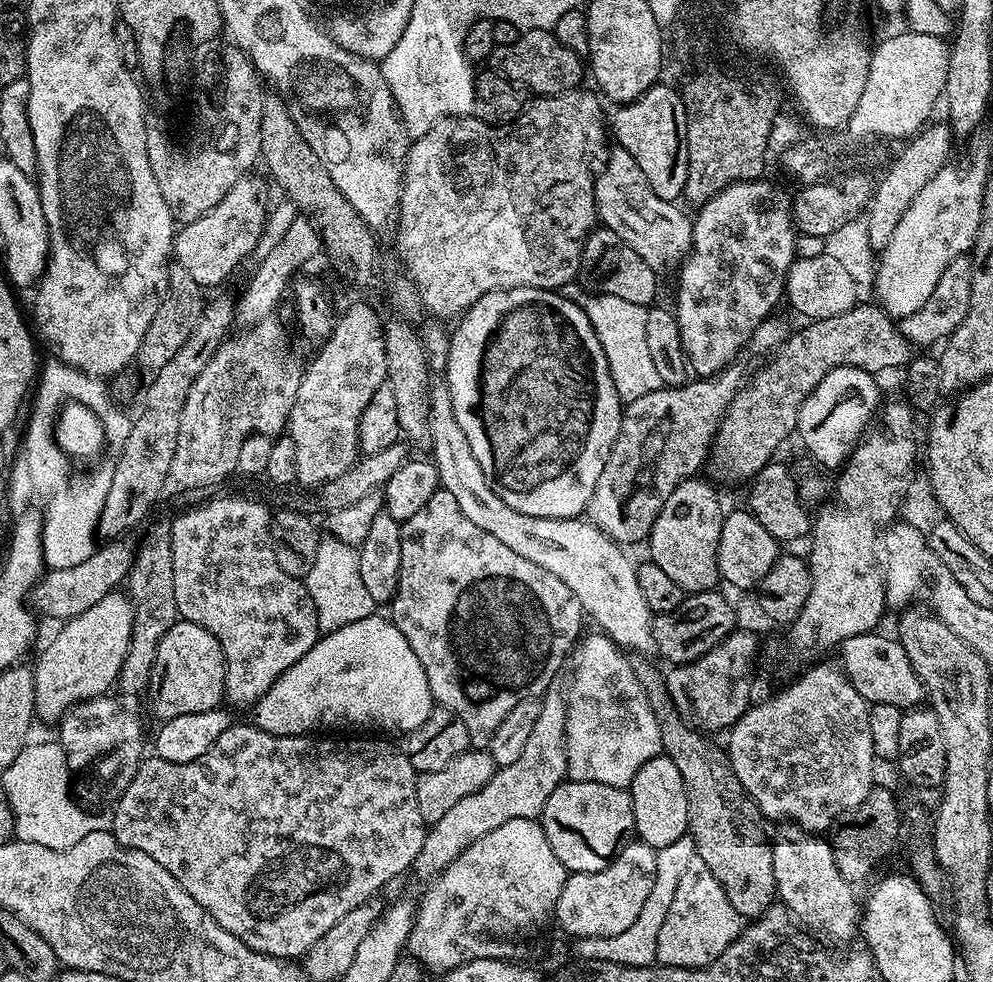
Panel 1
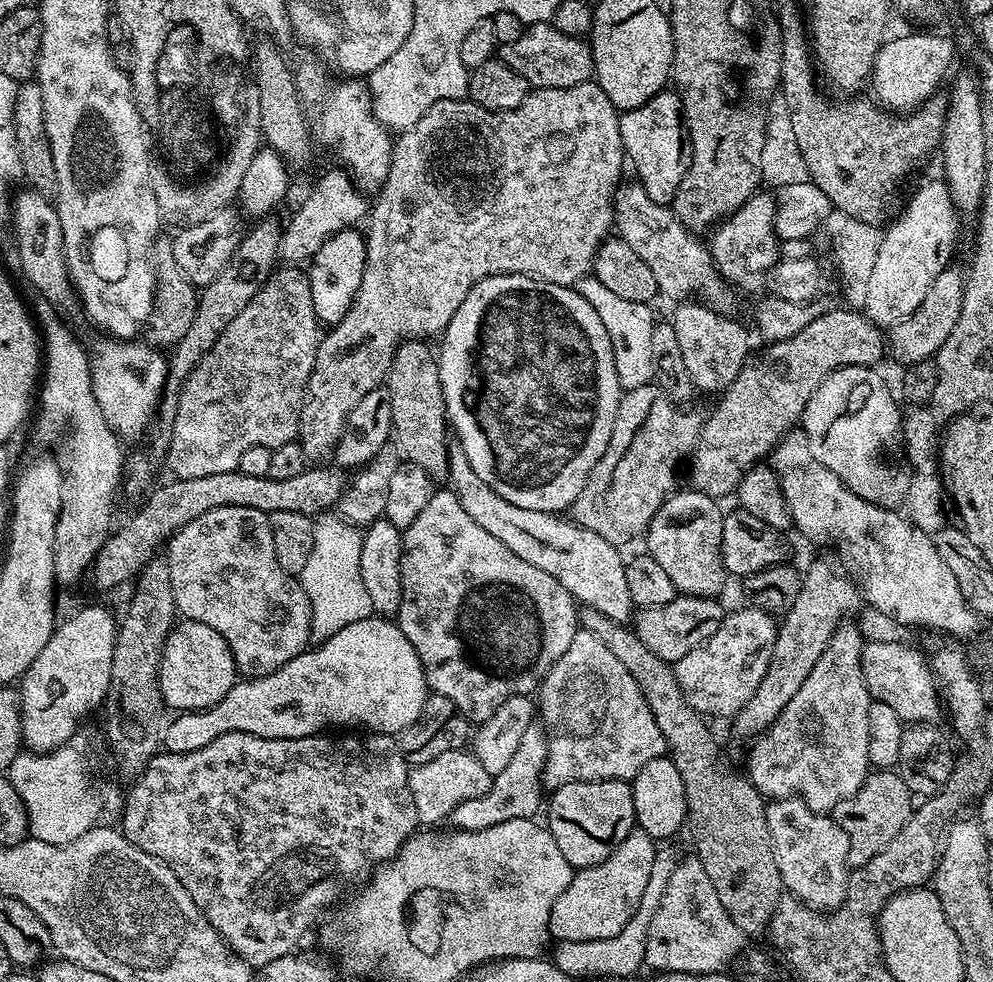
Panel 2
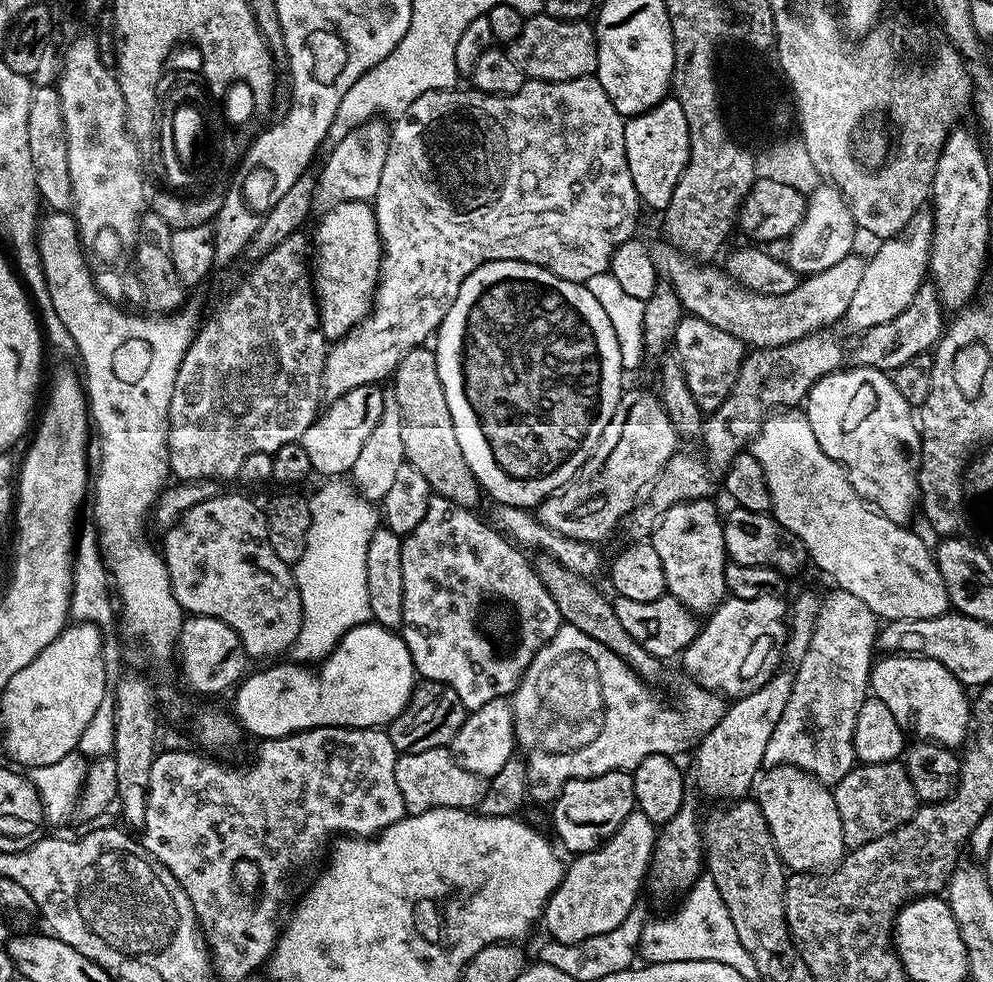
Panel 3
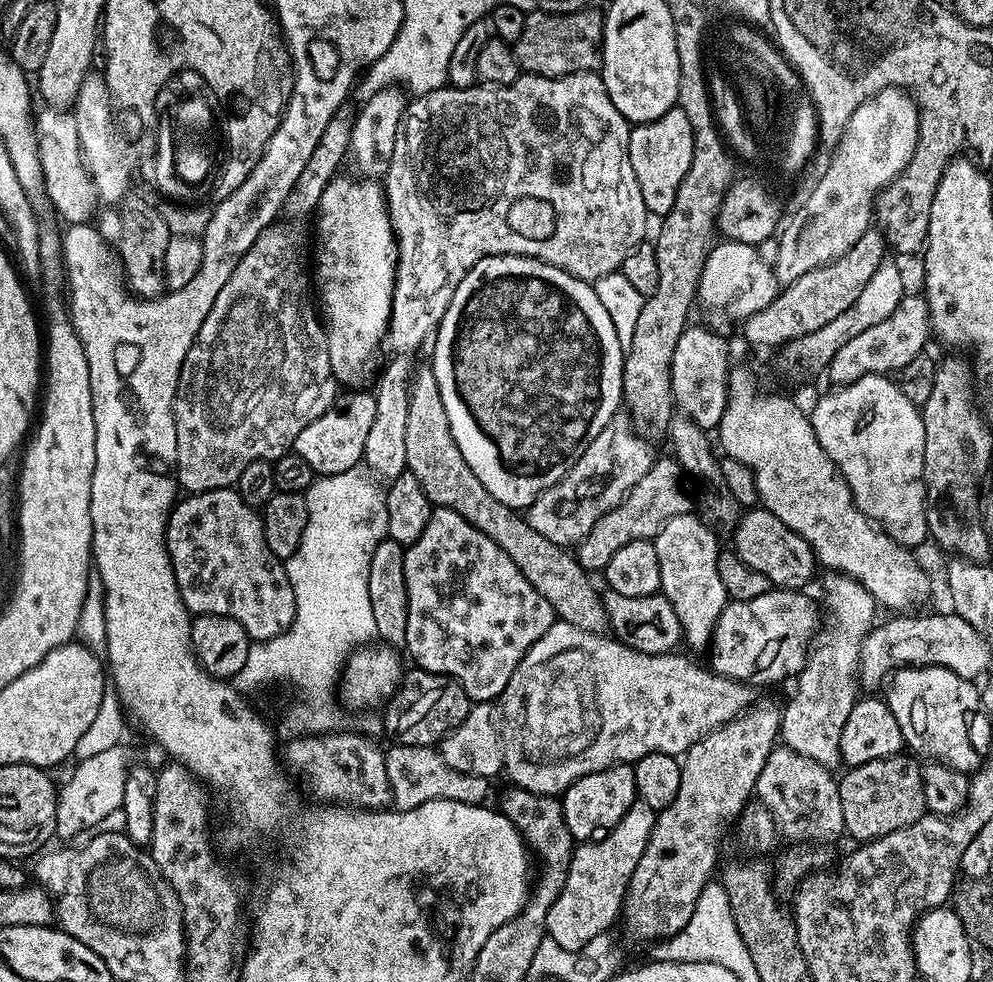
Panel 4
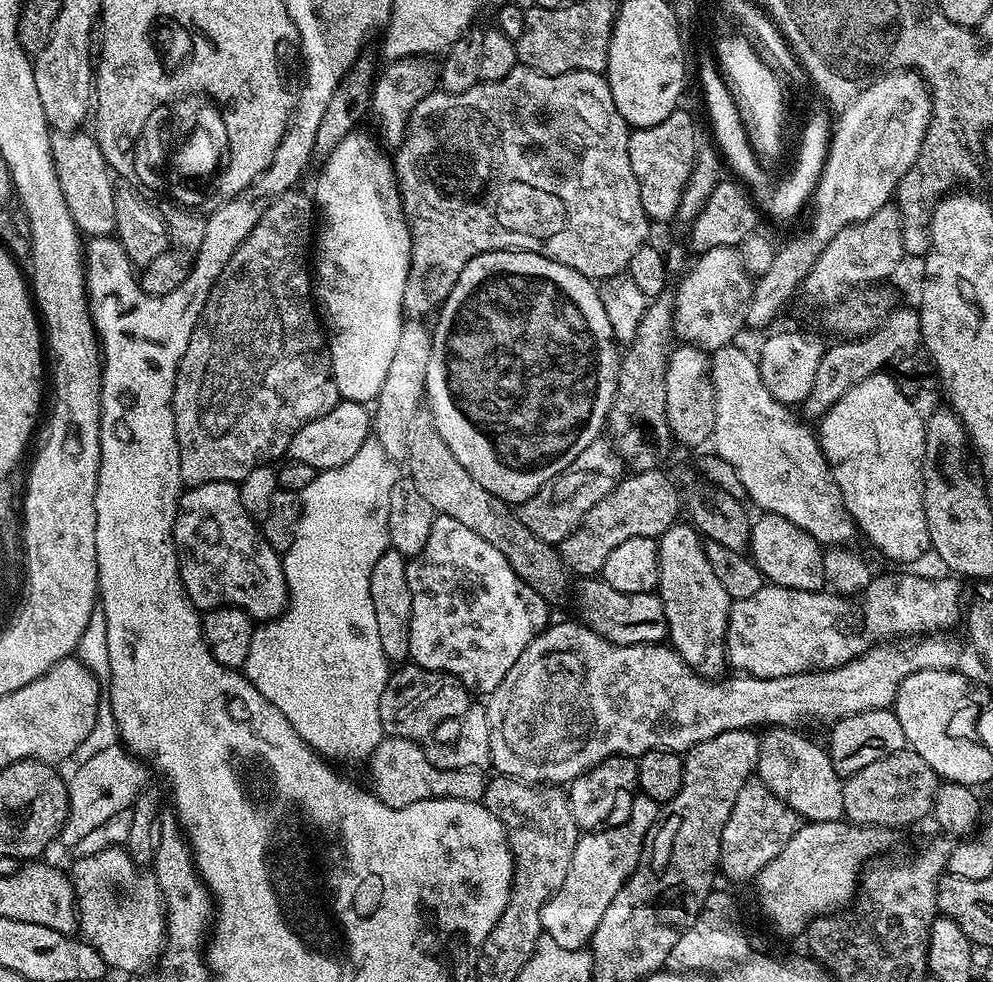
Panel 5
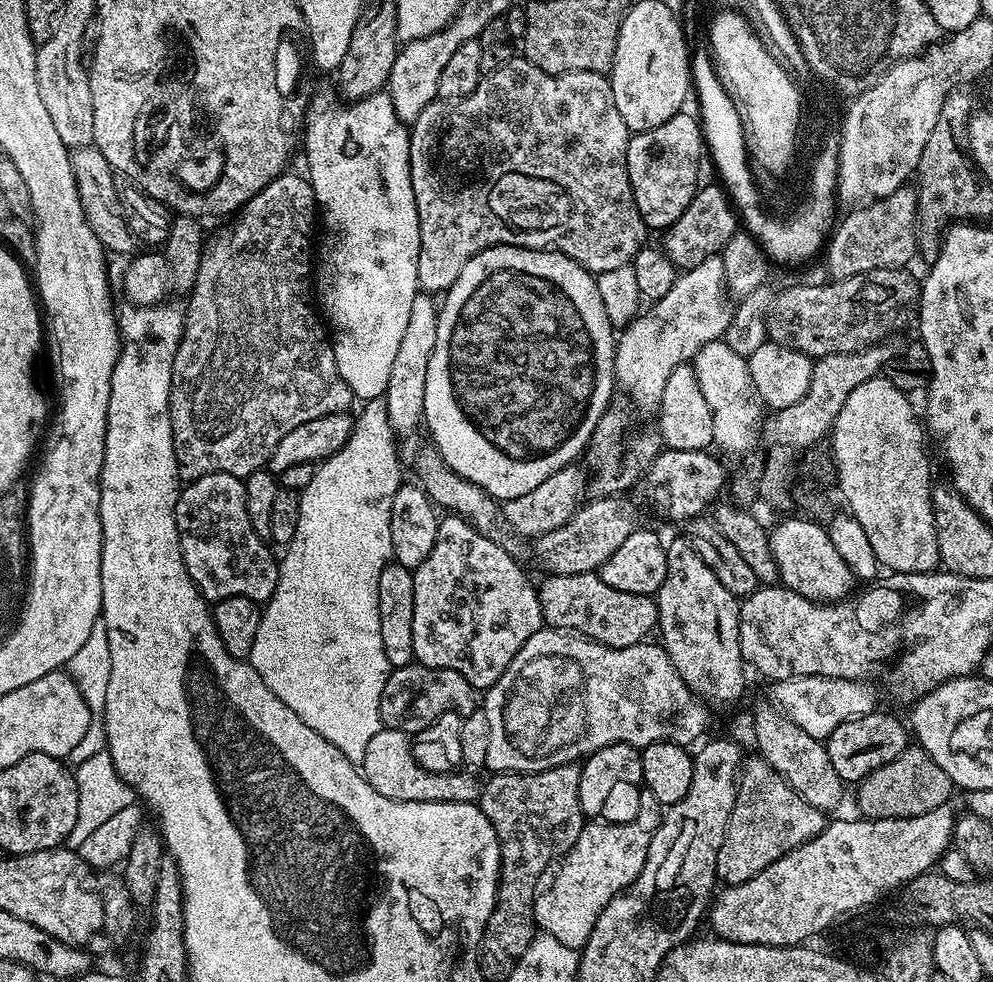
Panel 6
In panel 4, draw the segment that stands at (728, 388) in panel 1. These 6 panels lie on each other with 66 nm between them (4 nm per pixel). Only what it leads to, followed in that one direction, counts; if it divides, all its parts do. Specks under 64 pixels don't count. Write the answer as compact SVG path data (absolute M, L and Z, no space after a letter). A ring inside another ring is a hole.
M624 414L613 416L602 434L586 446L582 458L574 462L572 469L557 484L534 498L526 510L526 519L531 528L542 534L542 538L550 538L550 542L565 546L579 545L586 534L594 530L598 518L621 504L638 478L650 470L654 459L652 448L632 429L627 418Z

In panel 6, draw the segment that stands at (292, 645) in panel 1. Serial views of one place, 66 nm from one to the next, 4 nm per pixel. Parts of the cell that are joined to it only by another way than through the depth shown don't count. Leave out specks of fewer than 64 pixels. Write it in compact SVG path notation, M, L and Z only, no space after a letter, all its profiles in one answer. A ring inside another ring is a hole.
M219 472L185 483L176 503L176 525L186 570L205 600L215 602L245 596L257 602L266 602L272 597L278 586L280 565L277 557L272 557L271 550L264 545L267 544L265 537L259 536L250 522L250 514L246 510L246 490L241 477Z

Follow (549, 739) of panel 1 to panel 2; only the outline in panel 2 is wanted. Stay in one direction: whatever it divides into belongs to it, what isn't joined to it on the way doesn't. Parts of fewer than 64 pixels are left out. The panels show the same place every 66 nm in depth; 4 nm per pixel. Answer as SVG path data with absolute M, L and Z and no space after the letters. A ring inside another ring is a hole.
M539 723L529 724L508 765L492 777L490 790L486 790L482 798L470 798L470 802L462 802L462 806L454 809L450 817L451 827L465 832L477 832L498 822L510 822L514 818L533 819L537 815L535 812L542 808L540 792L542 793L544 763L548 757L548 737L547 731Z

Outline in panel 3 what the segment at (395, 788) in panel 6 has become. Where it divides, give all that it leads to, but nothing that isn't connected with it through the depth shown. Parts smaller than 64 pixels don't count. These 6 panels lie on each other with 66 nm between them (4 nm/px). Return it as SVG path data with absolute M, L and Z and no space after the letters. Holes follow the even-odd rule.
M448 748L422 750L422 754L405 752L397 755L394 776L398 790L402 790L404 807L409 813L426 812L435 808L479 809L482 798L486 798L488 780L462 767Z

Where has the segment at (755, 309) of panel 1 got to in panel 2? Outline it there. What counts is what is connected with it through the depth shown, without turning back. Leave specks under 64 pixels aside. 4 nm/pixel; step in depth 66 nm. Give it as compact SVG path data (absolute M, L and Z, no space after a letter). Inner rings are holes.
M768 190L755 192L741 208L715 225L711 236L712 262L719 267L721 276L729 285L736 287L737 284L748 292L762 287L764 271L775 269L777 260L781 259L781 241L776 235L775 195ZM684 302L680 309L670 317L675 333L678 336L679 348L686 361L687 371L697 393L716 392L722 394L738 378L738 370L748 360L748 332L736 320L724 316L723 311L709 308L703 302Z

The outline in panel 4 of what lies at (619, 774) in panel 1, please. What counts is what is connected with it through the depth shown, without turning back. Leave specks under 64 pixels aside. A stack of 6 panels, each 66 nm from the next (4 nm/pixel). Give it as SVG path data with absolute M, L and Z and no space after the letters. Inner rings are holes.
M557 622L530 646L528 653L518 662L518 670L510 674L510 682L506 682L506 690L498 698L498 723L500 726L500 745L504 755L503 775L512 779L511 783L518 788L525 788L528 792L542 794L543 796L559 797L575 780L584 775L594 774L596 771L612 768L617 764L635 765L636 761L646 758L651 752L661 752L679 757L687 752L694 742L698 742L706 734L710 734L720 725L730 722L734 717L748 711L754 703L753 685L743 684L741 680L734 680L731 676L722 676L707 667L699 668L692 660L684 656L676 656L675 651L662 654L646 654L629 644L622 644L619 640L608 634L591 632L590 630L578 630L578 626L570 626L563 622Z

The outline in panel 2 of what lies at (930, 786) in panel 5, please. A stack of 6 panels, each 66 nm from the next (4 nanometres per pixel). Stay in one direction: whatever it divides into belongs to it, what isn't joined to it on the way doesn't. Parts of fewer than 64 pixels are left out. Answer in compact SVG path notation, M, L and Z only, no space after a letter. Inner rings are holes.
M872 770L862 786L850 798L838 802L834 819L848 839L848 862L852 868L861 868L874 854L878 854L906 826L914 811L914 797L904 779L896 770Z

